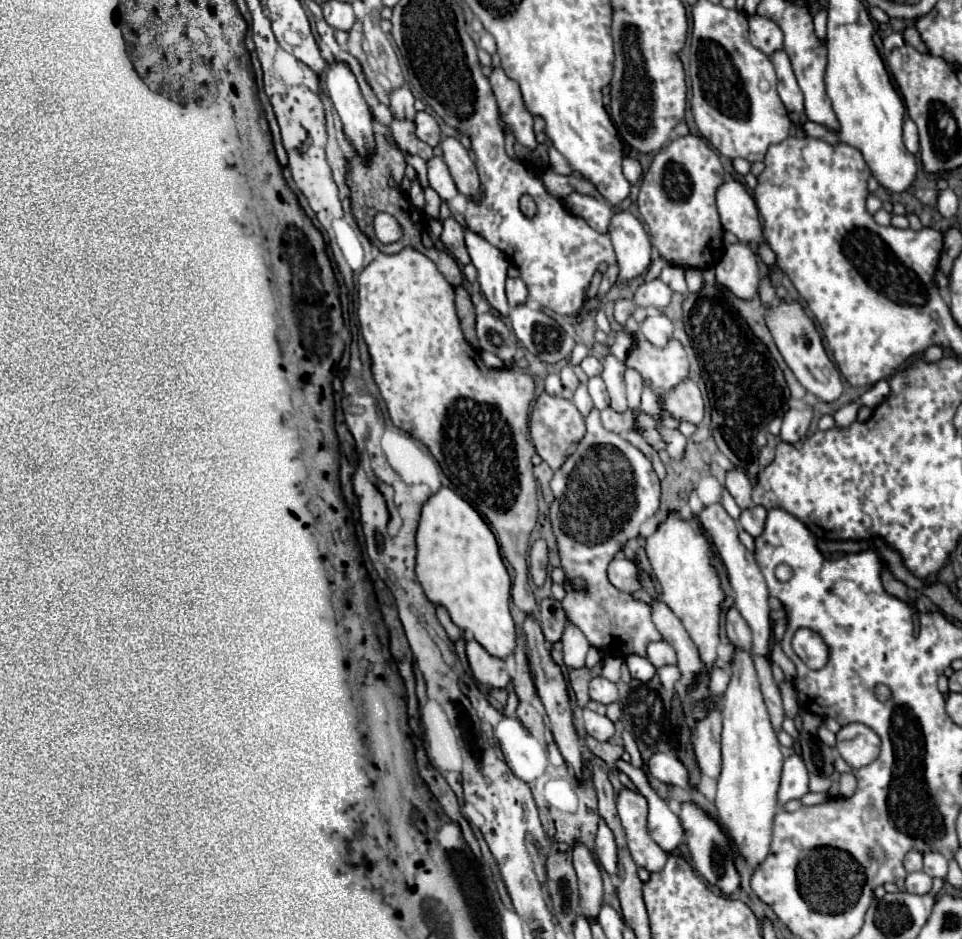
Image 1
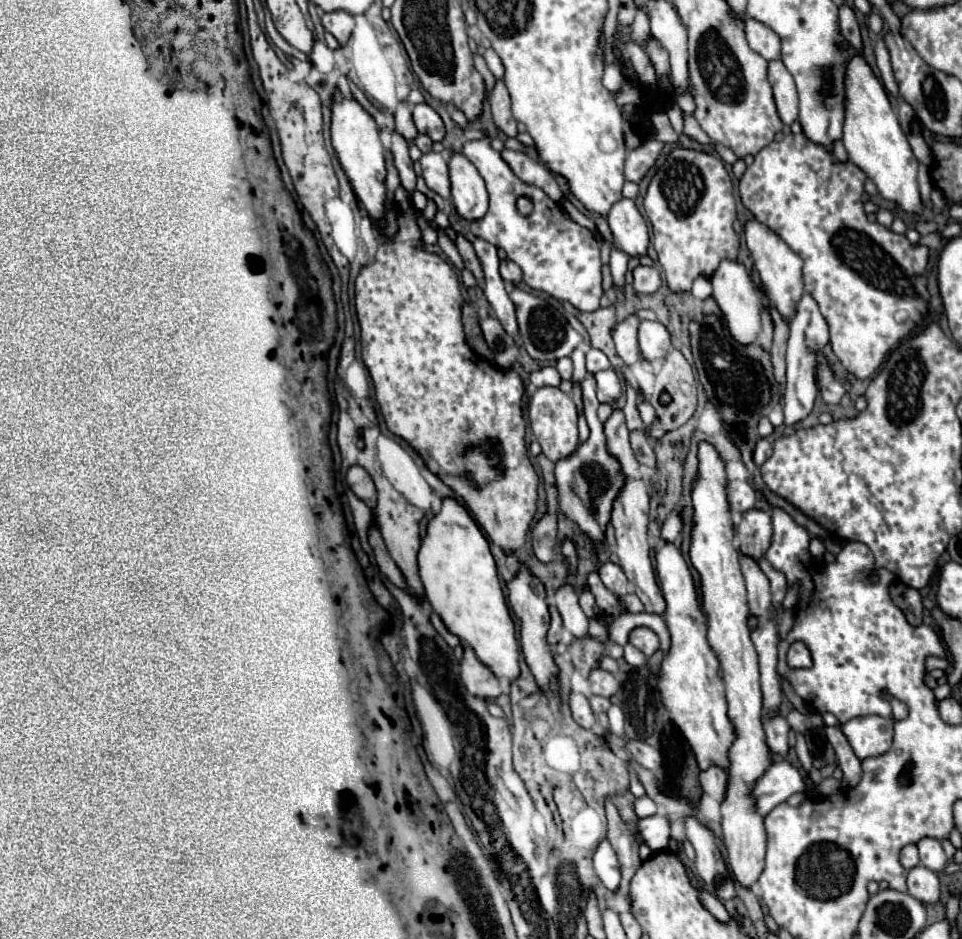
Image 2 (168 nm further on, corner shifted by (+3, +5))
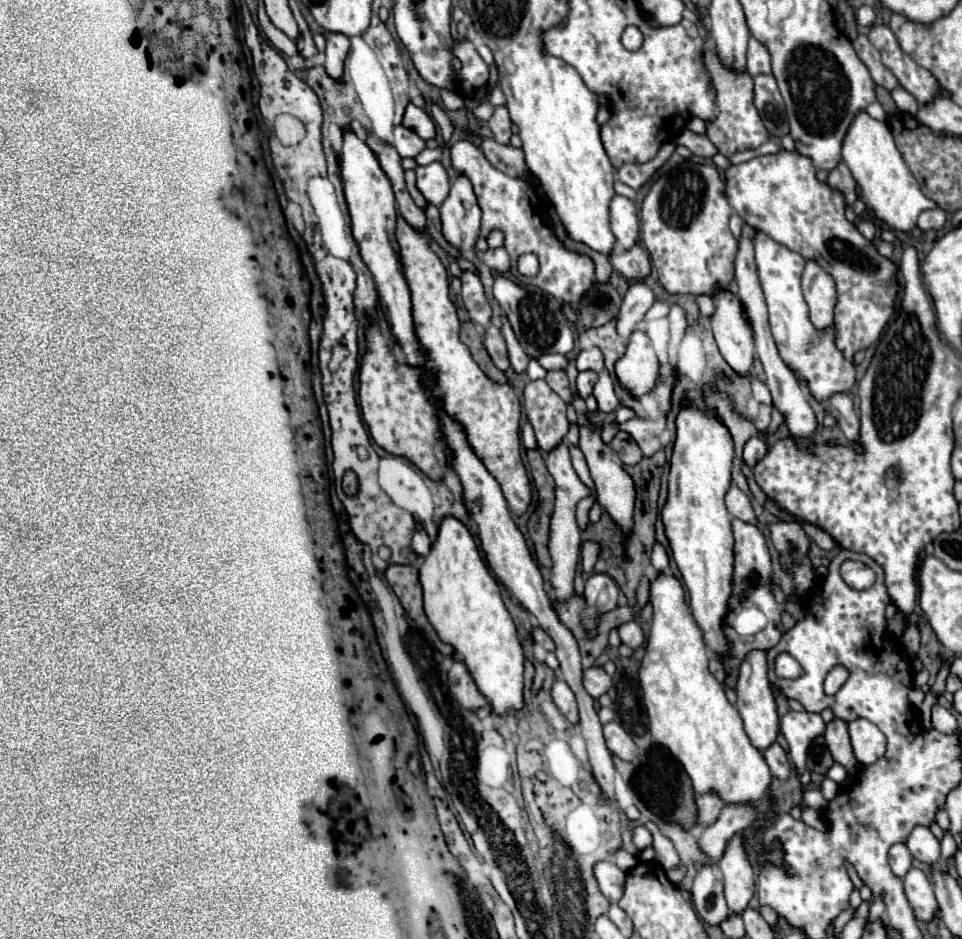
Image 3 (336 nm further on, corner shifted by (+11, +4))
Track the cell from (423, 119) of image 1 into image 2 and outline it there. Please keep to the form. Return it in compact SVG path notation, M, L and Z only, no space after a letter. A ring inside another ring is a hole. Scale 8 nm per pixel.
M419 103L413 107L413 121L419 133L429 135L433 141L443 141L445 125L441 117L427 103Z

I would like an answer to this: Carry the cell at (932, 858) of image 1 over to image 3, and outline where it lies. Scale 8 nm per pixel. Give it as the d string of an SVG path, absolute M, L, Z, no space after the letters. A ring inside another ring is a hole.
M917 826L909 840L907 840L907 848L911 852L911 856L923 864L929 864L929 866L935 866L937 860L939 860L939 840L931 834L929 828L925 826Z

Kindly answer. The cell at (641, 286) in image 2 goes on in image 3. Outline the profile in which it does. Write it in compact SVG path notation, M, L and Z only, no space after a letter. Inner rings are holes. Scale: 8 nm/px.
M635 246L631 250L615 250L611 254L611 264L629 282L645 280L651 272L649 254L641 246Z

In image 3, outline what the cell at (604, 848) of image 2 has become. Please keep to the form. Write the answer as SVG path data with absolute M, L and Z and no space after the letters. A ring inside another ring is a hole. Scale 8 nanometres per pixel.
M601 860L601 862L595 862L593 874L595 874L595 878L597 878L597 884L599 884L601 894L603 894L607 900L617 902L619 896L623 894L625 872L619 870L617 866L613 866L613 864Z

